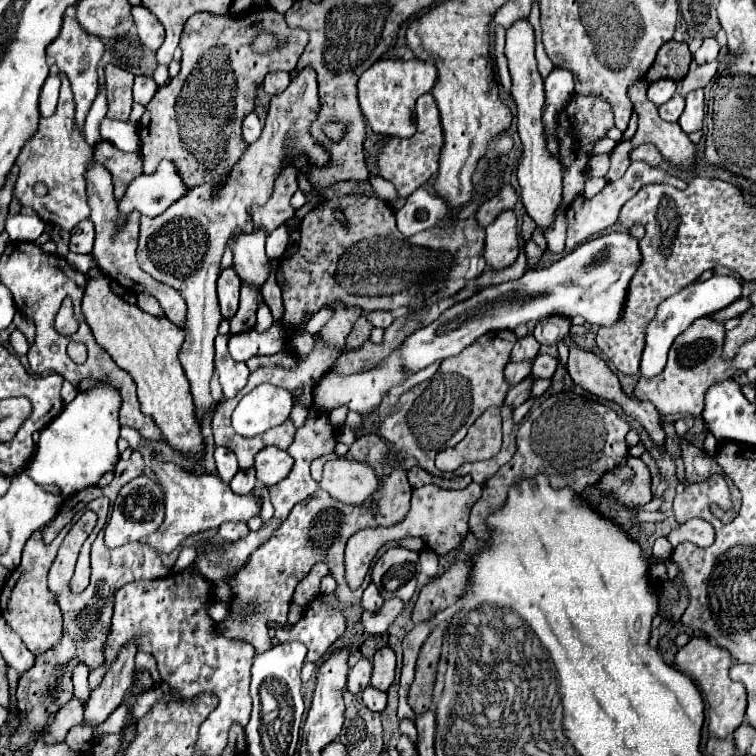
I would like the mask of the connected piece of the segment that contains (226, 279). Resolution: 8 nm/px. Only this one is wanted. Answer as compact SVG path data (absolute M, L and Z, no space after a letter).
M231 268L223 270L217 280L217 292L219 292L219 304L223 318L233 318L239 306L239 288L241 280L231 272Z

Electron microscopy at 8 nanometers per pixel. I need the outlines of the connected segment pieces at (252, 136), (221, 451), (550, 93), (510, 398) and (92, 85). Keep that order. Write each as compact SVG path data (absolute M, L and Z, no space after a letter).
M251 112L251 114L245 116L245 120L243 120L243 132L241 134L243 134L243 140L247 144L255 142L261 136L261 122L259 122L259 118L257 118L255 112Z
M217 446L217 450L215 450L215 462L217 462L219 478L221 478L225 484L229 484L231 478L239 472L239 466L237 466L235 454L233 454L229 448Z
M553 68L553 72L545 78L545 108L543 108L543 122L545 134L555 134L555 120L559 108L567 104L573 96L573 74L565 68Z
M527 376L523 382L519 382L517 386L513 386L511 392L505 398L505 404L507 406L521 406L525 400L529 400L531 398L533 382L535 382L535 378L533 376Z
M65 18L63 20L61 34L47 48L47 56L51 56L55 60L59 70L65 72L69 82L71 82L71 90L75 94L75 104L77 104L75 118L77 118L79 130L83 128L83 120L85 120L85 116L87 116L87 112L89 112L89 108L91 108L91 104L97 96L97 66L99 66L99 60L101 60L103 52L105 52L105 48L103 48L101 38L87 34L75 18Z

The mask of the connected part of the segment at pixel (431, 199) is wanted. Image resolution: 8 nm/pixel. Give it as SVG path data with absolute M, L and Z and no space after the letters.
M423 188L415 190L407 198L405 206L395 212L397 228L403 236L413 236L427 228L433 228L445 216L447 216L447 204L441 198L425 192Z

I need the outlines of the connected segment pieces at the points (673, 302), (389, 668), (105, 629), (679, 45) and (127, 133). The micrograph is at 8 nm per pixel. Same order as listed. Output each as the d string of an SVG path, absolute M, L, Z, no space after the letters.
M713 276L713 280L719 280L719 288L709 288L707 284L711 280L705 282L697 282L693 286L683 288L679 294L663 300L657 308L655 318L649 322L647 332L645 332L645 350L643 350L643 358L641 358L641 376L643 378L653 378L657 374L663 372L665 364L667 364L667 352L673 344L673 340L685 330L689 328L697 318L715 314L723 308L727 308L729 304L733 304L737 298L741 298L741 284L739 280L735 280L733 276Z
M381 648L373 656L373 676L371 676L371 686L387 692L389 686L393 684L395 678L395 652L391 648Z
M85 512L73 524L73 528L67 532L67 536L65 536L65 540L57 552L57 558L49 570L49 588L51 588L51 592L57 594L57 602L61 606L63 618L65 618L63 620L63 636L53 648L49 648L47 652L37 656L33 668L23 672L19 678L19 686L17 686L17 694L15 694L17 696L17 712L19 712L19 726L11 734L11 744L9 744L11 752L35 742L39 732L43 732L47 718L51 714L59 712L59 708L65 706L73 698L71 668L77 662L85 662L91 670L99 668L105 662L103 648L105 648L109 632L111 632L115 592L133 580L159 580L159 578L169 576L169 572L171 572L169 568L163 566L161 558L155 556L155 552L151 552L147 548L147 544L131 542L131 544L125 544L123 548L91 554L91 570L93 570L91 584L81 594L69 592L69 580L73 576L79 550L81 550L83 542L87 540L87 536L93 532L95 522L97 522L97 514Z
M669 40L659 48L653 66L645 74L645 82L651 84L657 80L665 80L665 78L677 82L687 74L691 60L693 60L693 56L685 42Z
M103 118L99 124L99 134L101 134L101 140L115 144L123 152L137 152L139 150L139 136L137 136L135 126L131 122Z

